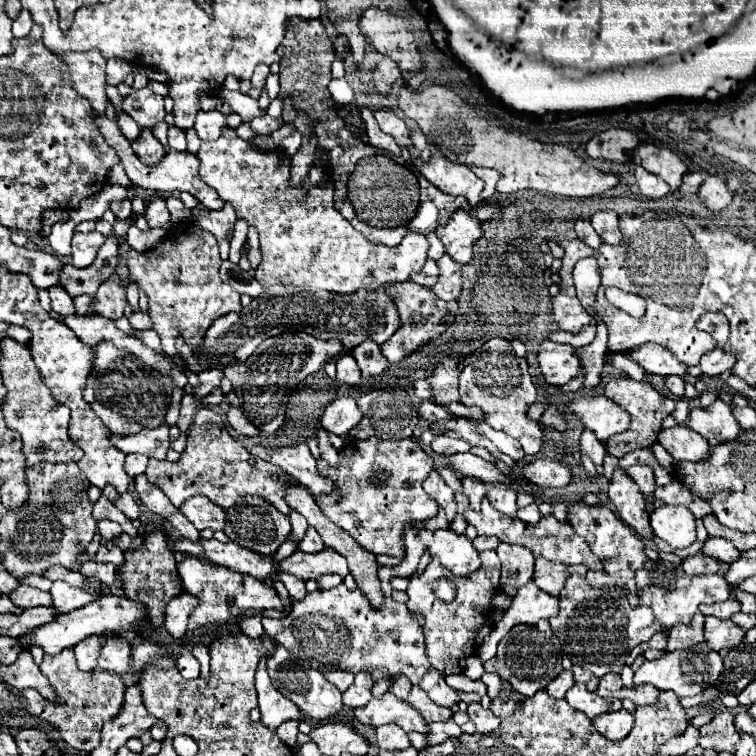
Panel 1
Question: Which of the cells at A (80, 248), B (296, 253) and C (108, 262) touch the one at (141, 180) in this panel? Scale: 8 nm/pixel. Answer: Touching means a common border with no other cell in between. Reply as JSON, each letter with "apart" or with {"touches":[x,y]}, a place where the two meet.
{"A":"apart","B":{"touches":[205,182]},"C":"apart"}

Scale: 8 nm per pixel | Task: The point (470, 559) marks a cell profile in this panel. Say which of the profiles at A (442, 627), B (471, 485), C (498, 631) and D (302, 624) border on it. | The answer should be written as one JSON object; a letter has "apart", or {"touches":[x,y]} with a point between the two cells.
{"A":{"touches":[474,571]},"B":"apart","C":"apart","D":{"touches":[420,539]}}

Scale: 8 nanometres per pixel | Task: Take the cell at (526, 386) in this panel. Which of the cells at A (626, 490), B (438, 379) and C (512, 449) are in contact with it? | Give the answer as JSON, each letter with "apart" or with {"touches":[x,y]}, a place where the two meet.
{"A":"apart","B":{"touches":[459,366]},"C":{"touches":[499,430]}}

